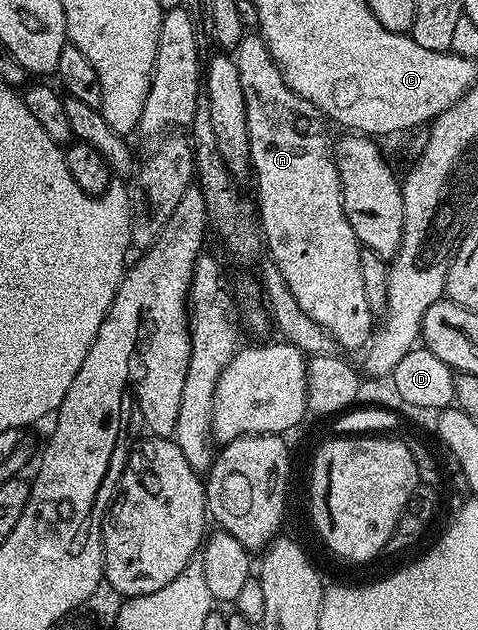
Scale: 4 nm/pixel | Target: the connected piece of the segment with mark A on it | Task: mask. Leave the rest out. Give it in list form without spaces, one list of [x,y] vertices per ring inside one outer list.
[[[243,34],[232,58],[236,69],[240,69],[240,85],[244,85],[246,94],[250,165],[254,187],[258,190],[256,215],[264,232],[269,258],[280,269],[284,281],[288,281],[292,297],[300,301],[300,309],[304,309],[312,321],[320,324],[337,341],[343,352],[354,351],[357,347],[358,350],[365,348],[376,326],[376,317],[368,309],[368,300],[364,294],[364,277],[360,274],[363,250],[344,213],[340,173],[334,164],[331,144],[326,144],[322,135],[305,135],[298,131],[294,124],[294,111],[286,104],[295,102],[296,96],[284,81],[261,34]]]

